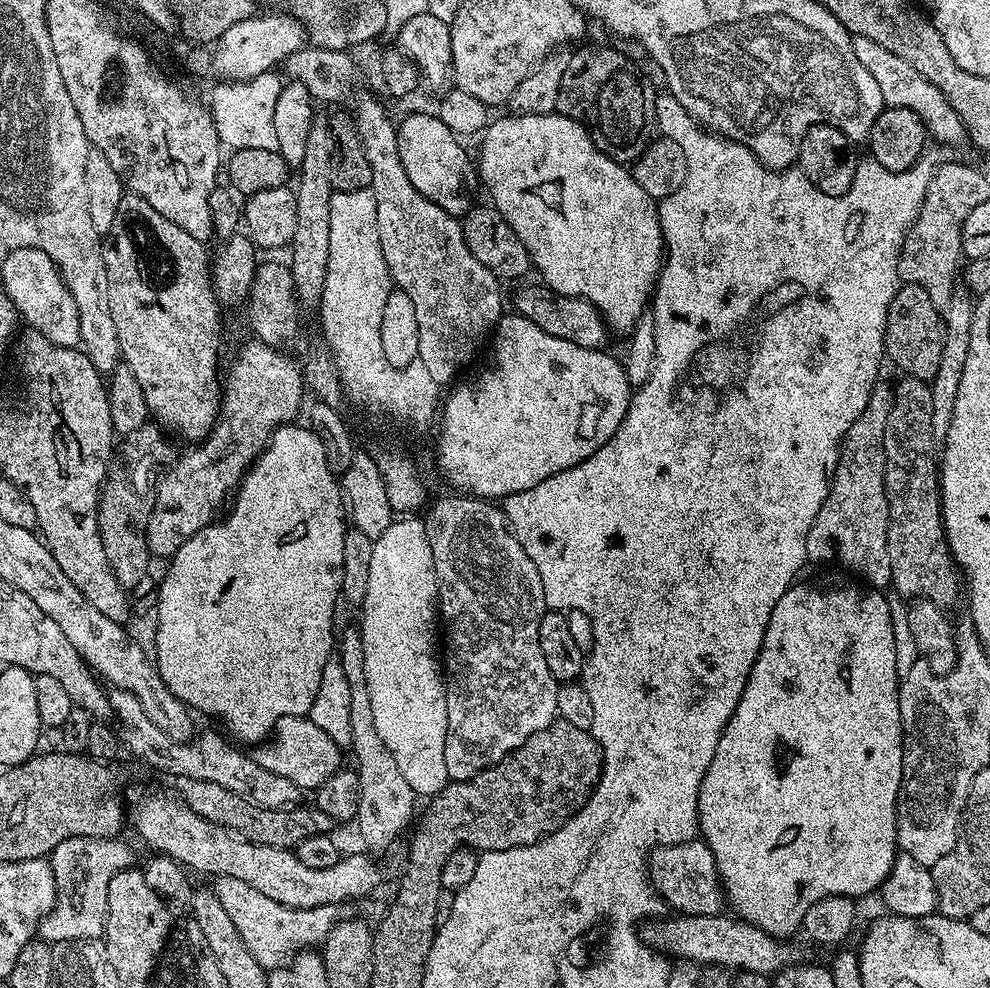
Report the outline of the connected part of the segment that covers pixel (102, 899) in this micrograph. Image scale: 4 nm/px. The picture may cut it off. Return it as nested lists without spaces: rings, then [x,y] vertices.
[[[79,836],[66,838],[66,842],[54,846],[50,863],[56,883],[56,901],[39,922],[39,939],[61,944],[64,940],[99,940],[103,937],[110,878],[134,864],[131,846],[122,841],[120,838],[103,840],[97,836]]]

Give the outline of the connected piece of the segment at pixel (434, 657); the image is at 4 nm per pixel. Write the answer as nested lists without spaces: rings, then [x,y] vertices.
[[[416,518],[393,519],[392,524],[386,526],[386,530],[382,530],[382,534],[373,539],[372,553],[368,563],[368,581],[362,601],[364,621],[358,624],[358,631],[364,647],[364,673],[366,674],[366,686],[370,690],[370,706],[374,709],[374,726],[378,726],[378,734],[382,738],[382,742],[386,742],[386,750],[390,750],[390,754],[394,754],[394,762],[398,762],[410,790],[414,790],[417,797],[431,798],[437,796],[450,782],[446,774],[446,694],[444,693],[442,664],[438,659],[438,589],[434,570],[434,554],[430,550],[427,523],[423,519],[412,519]]]

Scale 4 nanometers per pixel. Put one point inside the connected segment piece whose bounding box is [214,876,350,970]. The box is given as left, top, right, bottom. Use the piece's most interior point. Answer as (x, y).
(273, 932)

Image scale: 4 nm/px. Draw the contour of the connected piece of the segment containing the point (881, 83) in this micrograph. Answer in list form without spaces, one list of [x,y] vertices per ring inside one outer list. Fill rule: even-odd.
[[[852,36],[852,49],[858,62],[862,62],[862,66],[866,66],[866,70],[870,70],[870,74],[874,76],[874,82],[878,82],[878,90],[882,92],[882,98],[887,107],[914,110],[914,114],[922,118],[927,135],[931,139],[933,136],[940,144],[965,143],[964,123],[962,118],[958,118],[954,106],[950,106],[942,90],[938,90],[934,82],[922,78],[922,74],[918,74],[918,70],[910,66],[910,62],[898,58],[898,54],[890,54],[886,46],[878,46],[878,42],[870,42],[870,38]]]

